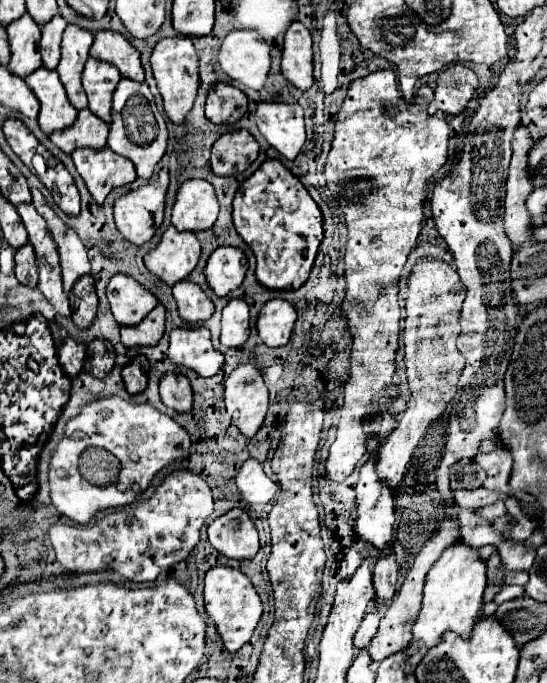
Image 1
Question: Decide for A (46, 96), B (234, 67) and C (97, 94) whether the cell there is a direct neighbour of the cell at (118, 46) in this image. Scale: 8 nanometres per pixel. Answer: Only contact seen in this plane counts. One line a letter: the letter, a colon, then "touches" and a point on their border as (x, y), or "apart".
A: apart
B: apart
C: touches (109, 64)

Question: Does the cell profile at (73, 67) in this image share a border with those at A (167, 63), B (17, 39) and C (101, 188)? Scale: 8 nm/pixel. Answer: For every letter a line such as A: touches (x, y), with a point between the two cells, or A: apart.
A: apart
B: apart
C: apart

